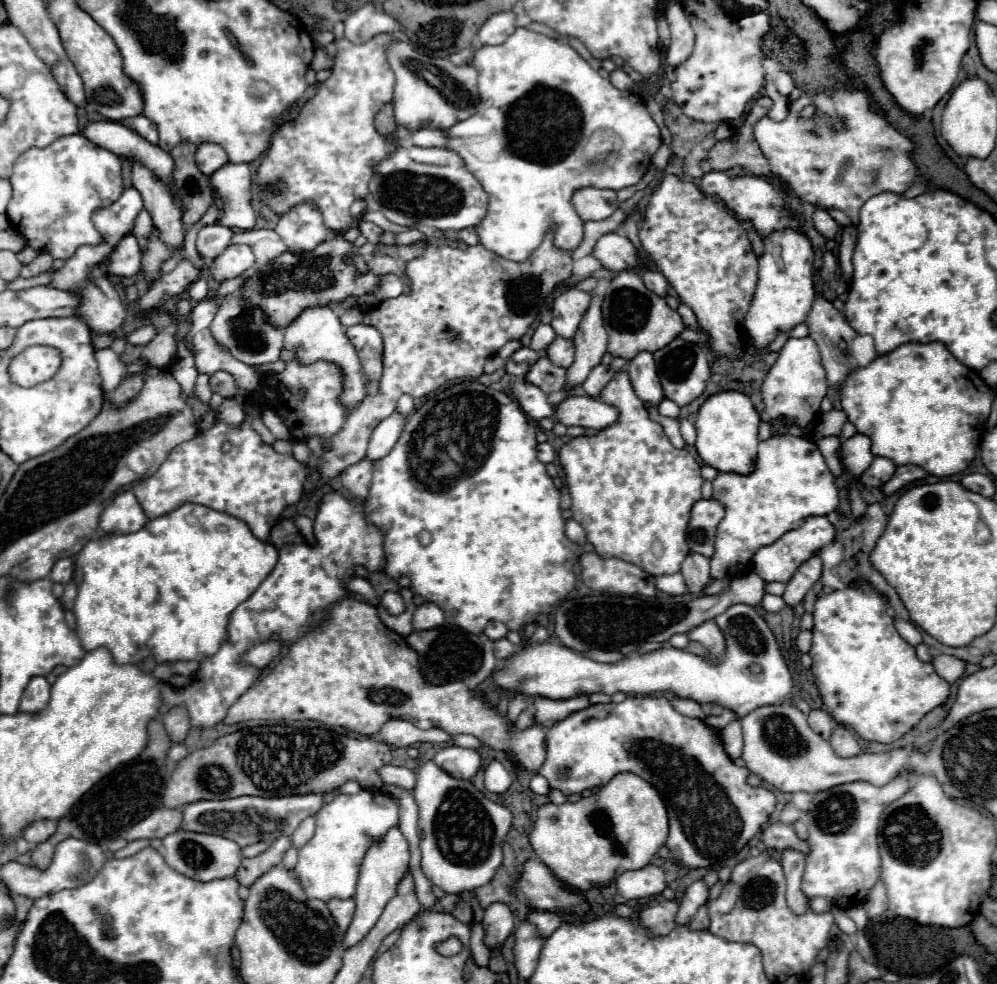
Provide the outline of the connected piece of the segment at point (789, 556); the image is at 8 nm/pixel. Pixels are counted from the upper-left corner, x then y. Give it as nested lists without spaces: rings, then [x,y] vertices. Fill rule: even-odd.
[[[808,517],[808,519],[804,519],[804,523],[798,529],[792,529],[792,531],[784,533],[780,539],[776,539],[772,545],[758,549],[756,555],[752,557],[754,571],[766,583],[770,583],[770,581],[788,583],[792,579],[794,571],[800,567],[800,563],[804,563],[814,551],[820,551],[826,543],[830,543],[834,539],[834,535],[836,535],[836,529],[830,525],[830,521],[826,517]]]

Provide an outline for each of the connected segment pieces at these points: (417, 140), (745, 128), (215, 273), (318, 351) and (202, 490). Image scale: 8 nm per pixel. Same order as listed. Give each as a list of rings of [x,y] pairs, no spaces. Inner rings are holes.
[[[418,129],[414,135],[412,135],[412,143],[418,145],[418,147],[444,147],[446,139],[440,131],[434,131],[434,129]]]
[[[760,97],[754,107],[750,109],[746,121],[738,127],[736,135],[732,139],[724,139],[720,143],[716,143],[708,153],[706,153],[706,163],[712,169],[724,171],[730,167],[744,167],[748,169],[752,175],[758,177],[768,177],[770,169],[768,169],[768,161],[762,155],[754,135],[752,135],[752,125],[754,121],[758,121],[760,117],[764,117],[768,113],[768,109],[772,107],[772,99],[768,97]]]
[[[230,245],[220,257],[212,261],[210,275],[214,281],[222,283],[226,279],[240,277],[252,265],[254,265],[254,253],[248,245]]]
[[[334,305],[334,307],[304,311],[296,321],[292,321],[284,329],[284,347],[294,353],[296,361],[300,361],[300,365],[312,365],[316,361],[332,361],[332,363],[340,365],[340,373],[344,373],[344,389],[342,389],[342,395],[338,397],[338,401],[346,411],[352,411],[356,405],[360,405],[360,401],[364,401],[366,387],[364,387],[364,377],[360,371],[358,355],[356,355],[352,343],[348,341],[348,337],[344,335],[344,327],[340,323],[338,310],[342,310],[342,308]]]
[[[250,419],[240,429],[216,421],[212,429],[200,431],[196,439],[172,449],[152,477],[132,485],[132,493],[148,519],[160,517],[182,503],[198,503],[244,519],[252,533],[260,541],[266,541],[282,509],[300,501],[308,473],[308,467],[292,453],[282,455],[272,445],[266,445],[250,427]]]

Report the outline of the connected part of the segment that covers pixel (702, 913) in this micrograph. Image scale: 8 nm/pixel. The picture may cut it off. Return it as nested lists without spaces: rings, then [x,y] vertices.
[[[700,907],[698,913],[692,917],[692,921],[688,923],[688,927],[692,931],[704,931],[704,929],[708,929],[708,925],[710,925],[710,919],[708,919],[708,909],[706,907]]]

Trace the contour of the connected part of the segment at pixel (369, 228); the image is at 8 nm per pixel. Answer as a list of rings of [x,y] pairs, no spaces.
[[[362,221],[362,223],[358,225],[358,229],[360,229],[360,233],[366,237],[368,243],[380,243],[380,235],[384,233],[384,229],[380,229],[380,227],[374,225],[374,223],[366,223],[366,221]]]

